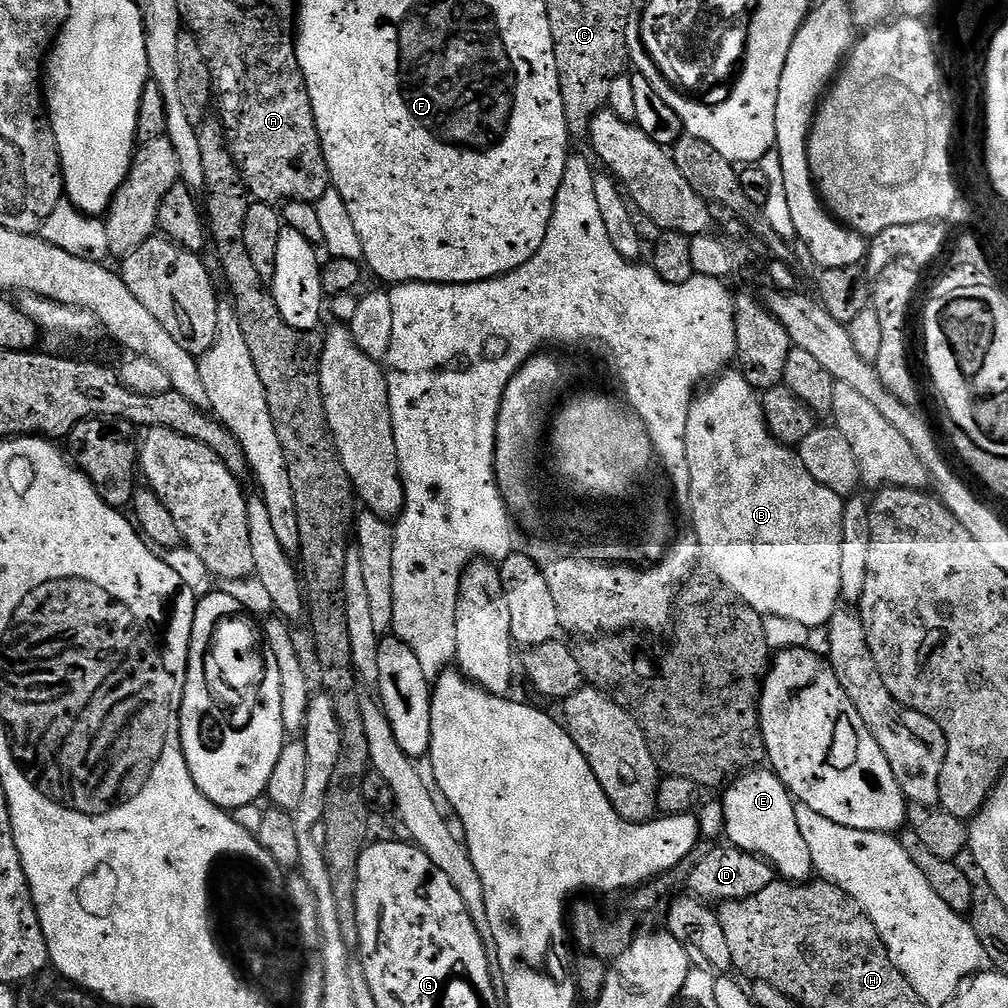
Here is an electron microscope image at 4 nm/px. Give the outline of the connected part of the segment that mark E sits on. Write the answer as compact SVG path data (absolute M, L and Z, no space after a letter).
M749 770L723 789L727 843L733 848L741 848L743 852L757 853L775 868L781 881L807 881L814 869L810 850L802 839L802 830L798 830L794 797L775 772L760 771L764 770Z

